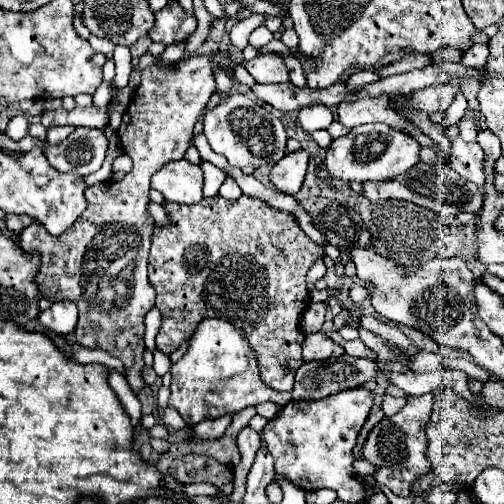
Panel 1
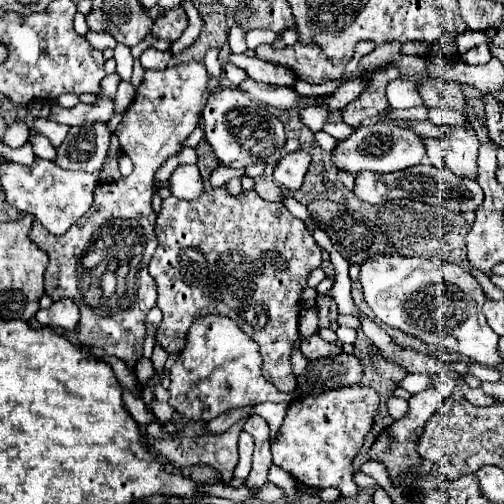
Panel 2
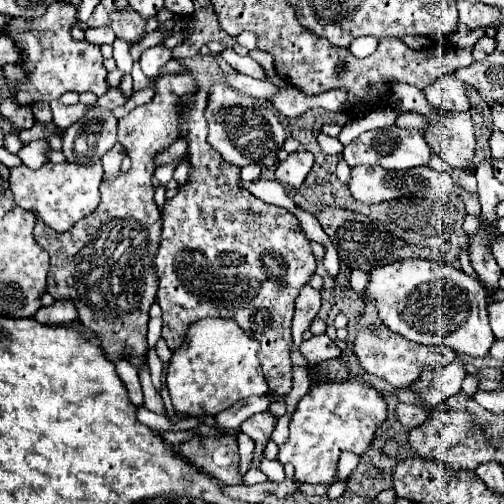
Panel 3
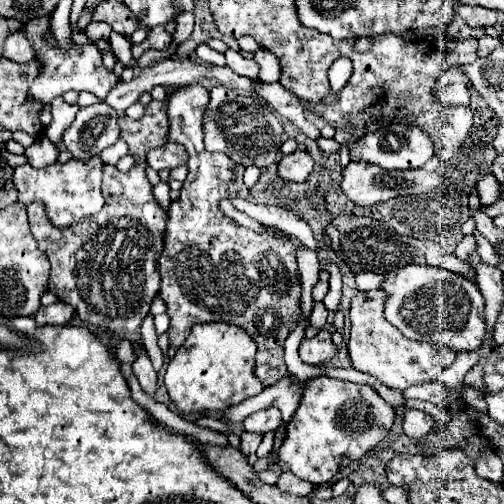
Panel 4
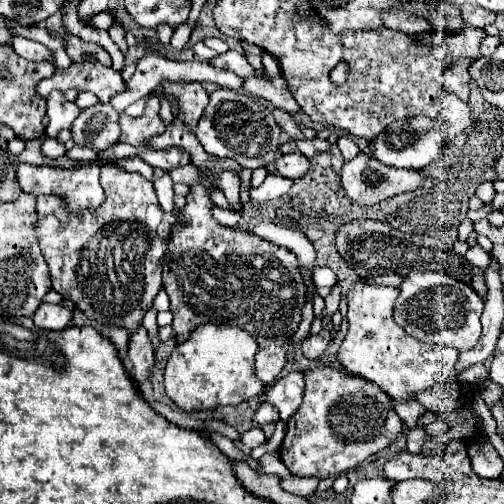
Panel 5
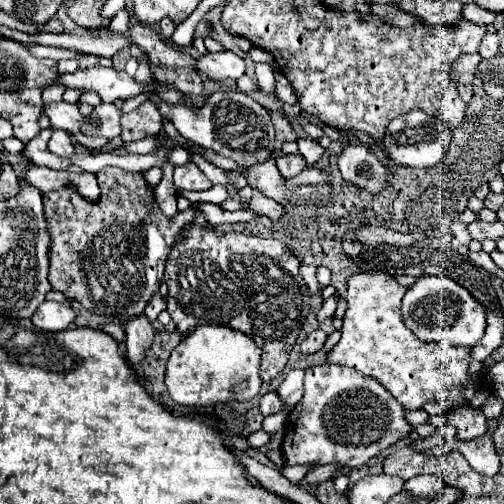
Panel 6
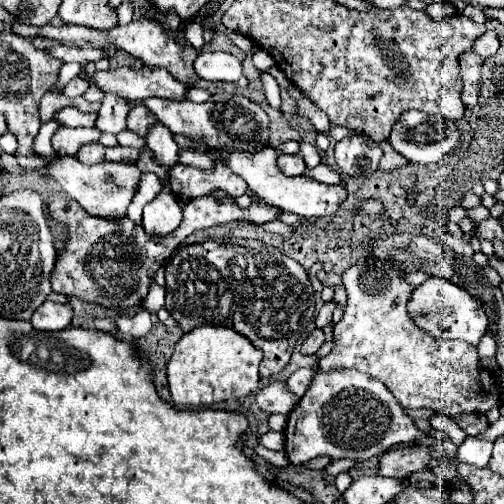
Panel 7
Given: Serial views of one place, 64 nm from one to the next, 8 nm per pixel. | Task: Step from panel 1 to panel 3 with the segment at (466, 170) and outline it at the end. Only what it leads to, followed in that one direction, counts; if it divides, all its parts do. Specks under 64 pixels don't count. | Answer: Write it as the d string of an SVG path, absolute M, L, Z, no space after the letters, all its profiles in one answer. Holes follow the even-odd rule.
M454 112L450 118L430 118L432 128L426 132L430 146L436 146L440 156L452 168L470 168L476 138L468 112Z

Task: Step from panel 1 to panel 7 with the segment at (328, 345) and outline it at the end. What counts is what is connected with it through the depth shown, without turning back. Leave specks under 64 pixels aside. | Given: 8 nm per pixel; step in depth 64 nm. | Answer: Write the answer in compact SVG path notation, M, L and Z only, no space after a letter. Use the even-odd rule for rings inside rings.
M316 328L316 330L304 340L300 352L302 352L302 354L316 354L316 350L318 350L322 344L324 344L324 332Z

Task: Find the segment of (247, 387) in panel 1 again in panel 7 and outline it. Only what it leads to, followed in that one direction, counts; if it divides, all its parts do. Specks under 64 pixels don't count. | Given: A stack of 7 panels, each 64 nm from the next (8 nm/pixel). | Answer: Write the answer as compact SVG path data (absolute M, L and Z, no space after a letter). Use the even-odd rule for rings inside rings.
M198 326L184 334L168 362L168 388L176 404L190 408L210 406L230 398L246 398L258 392L258 366L262 352L242 334L226 326Z

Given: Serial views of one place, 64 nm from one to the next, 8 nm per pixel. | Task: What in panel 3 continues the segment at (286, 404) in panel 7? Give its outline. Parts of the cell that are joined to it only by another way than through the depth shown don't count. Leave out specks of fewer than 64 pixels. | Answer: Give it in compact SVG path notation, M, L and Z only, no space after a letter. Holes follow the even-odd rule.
M260 412L260 414L254 414L250 416L246 422L242 422L240 430L244 434L248 434L254 442L256 442L256 450L254 450L254 460L252 464L260 470L260 462L264 460L264 450L266 450L266 444L270 440L270 434L274 430L274 424L276 424L276 418L268 412Z

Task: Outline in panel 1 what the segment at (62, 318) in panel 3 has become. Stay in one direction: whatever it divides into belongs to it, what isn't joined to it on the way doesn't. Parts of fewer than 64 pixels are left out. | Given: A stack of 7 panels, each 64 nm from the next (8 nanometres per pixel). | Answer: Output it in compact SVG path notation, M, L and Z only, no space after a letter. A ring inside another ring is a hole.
M54 302L48 310L38 314L40 324L56 334L72 334L78 320L78 308L72 302Z

